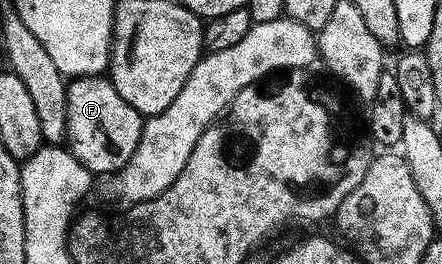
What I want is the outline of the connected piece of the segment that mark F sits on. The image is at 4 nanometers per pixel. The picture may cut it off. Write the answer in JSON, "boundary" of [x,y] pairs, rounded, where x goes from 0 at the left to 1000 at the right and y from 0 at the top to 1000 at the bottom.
{"boundary":[[[179,284],[161,295],[149,318],[154,367],[154,443],[149,504],[154,564],[192,633],[210,648],[215,667],[247,670],[269,648],[308,557],[317,549],[326,439],[249,318],[247,295],[231,284]]]}

